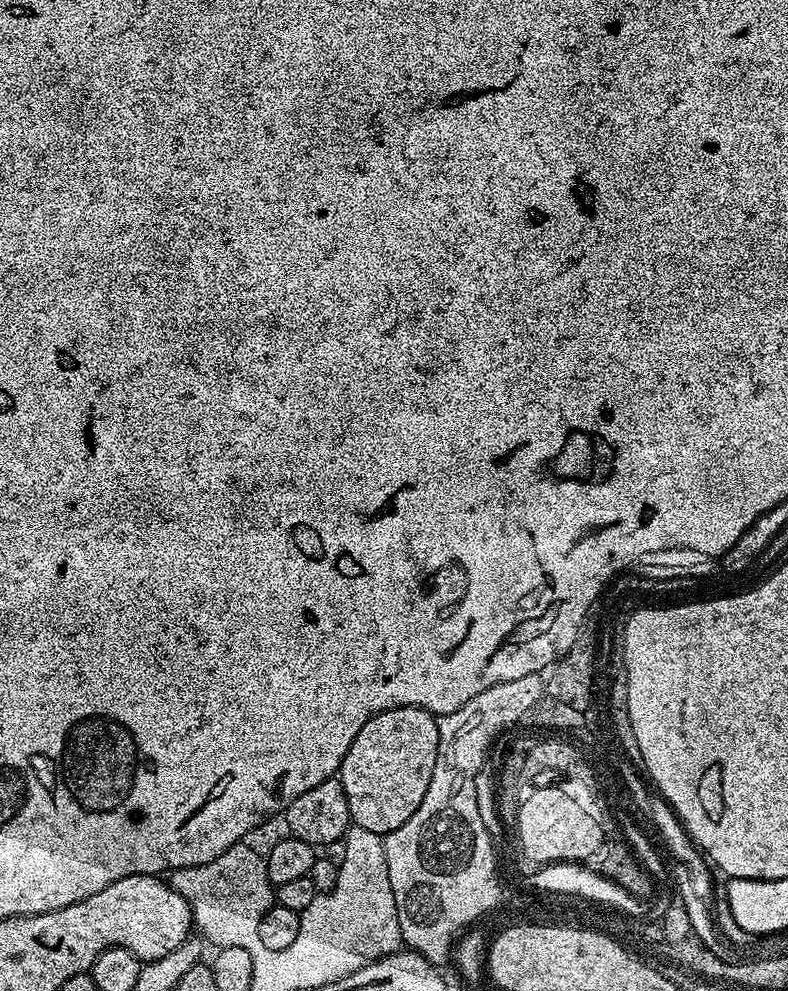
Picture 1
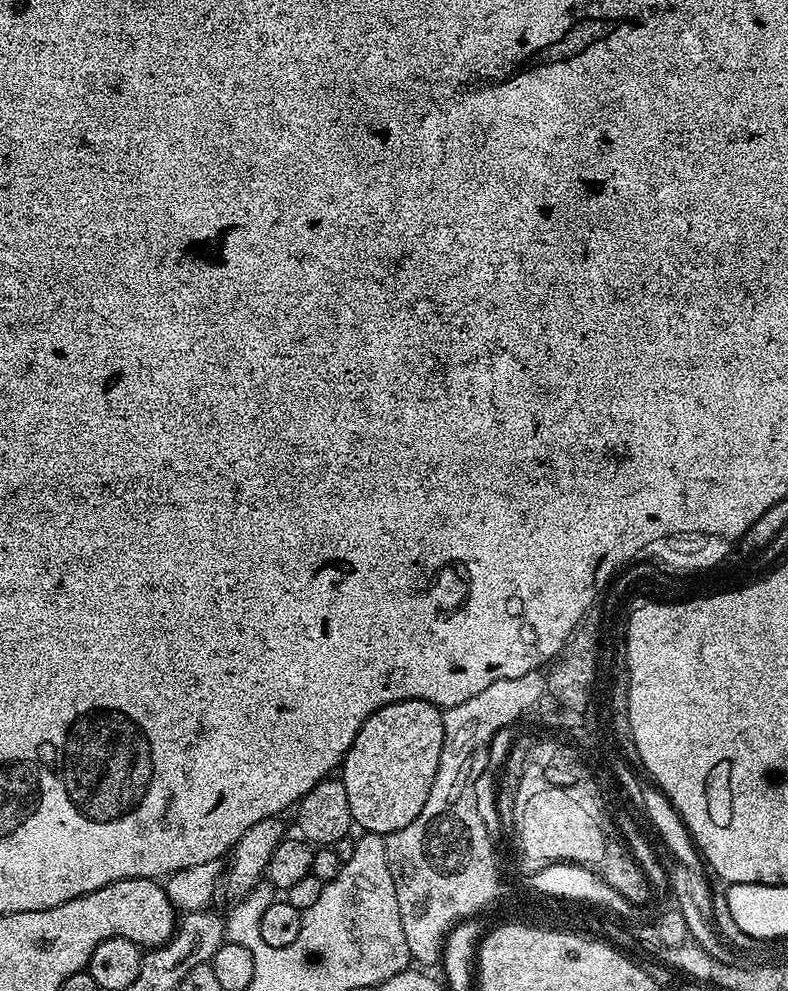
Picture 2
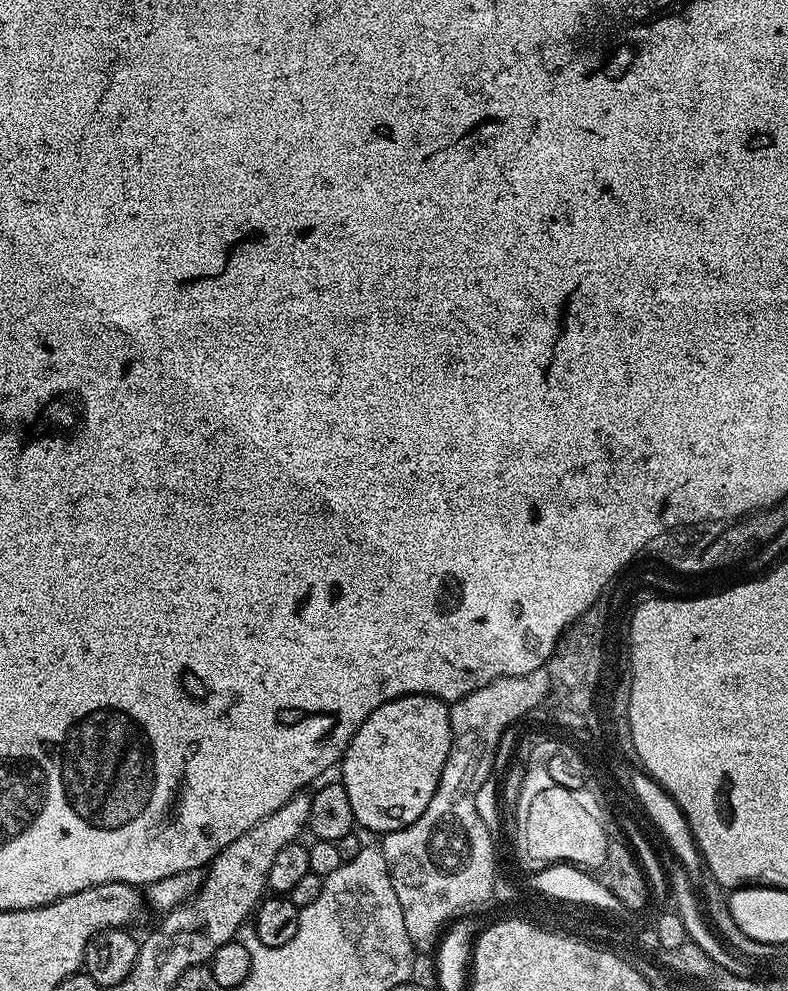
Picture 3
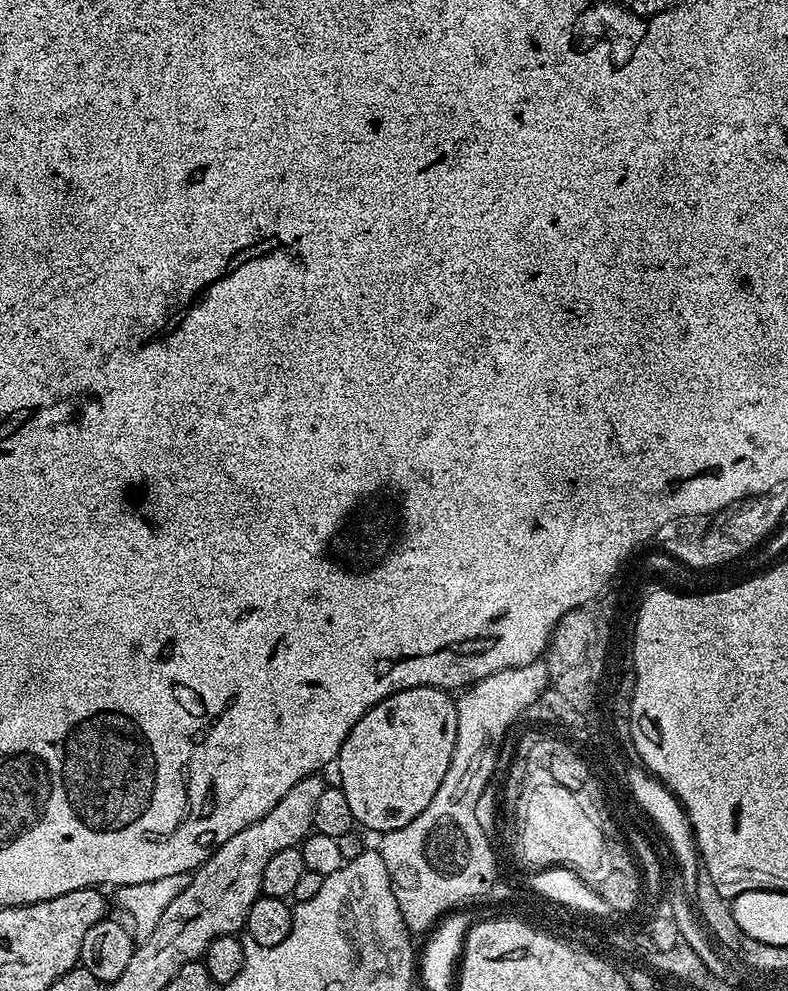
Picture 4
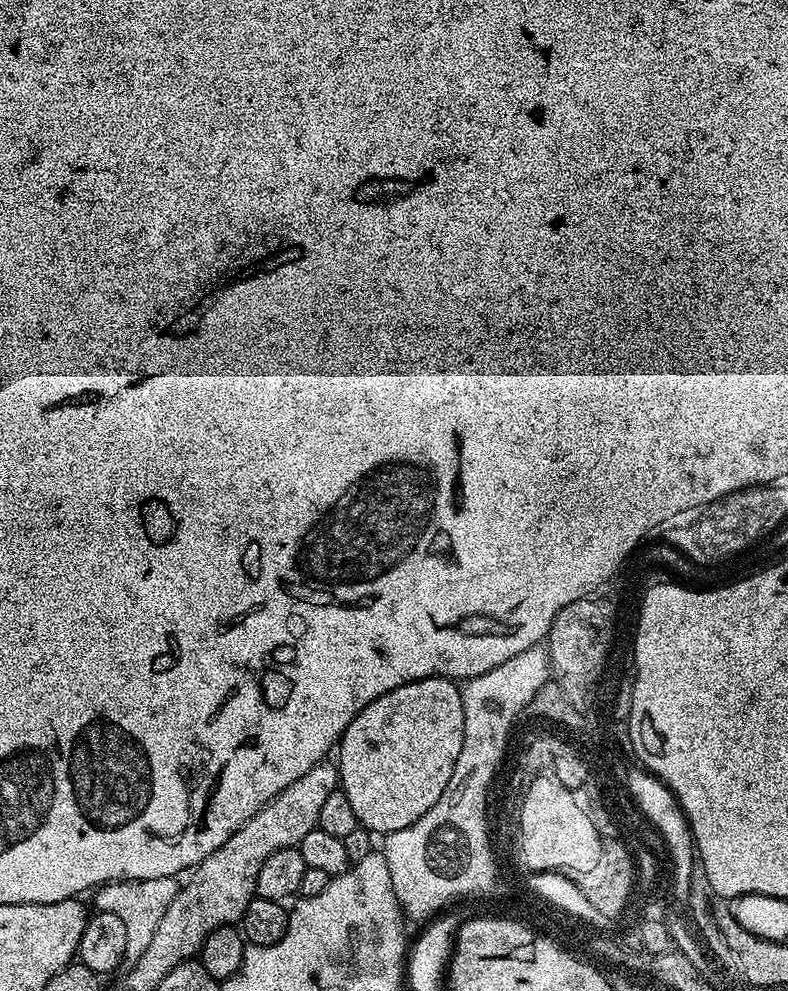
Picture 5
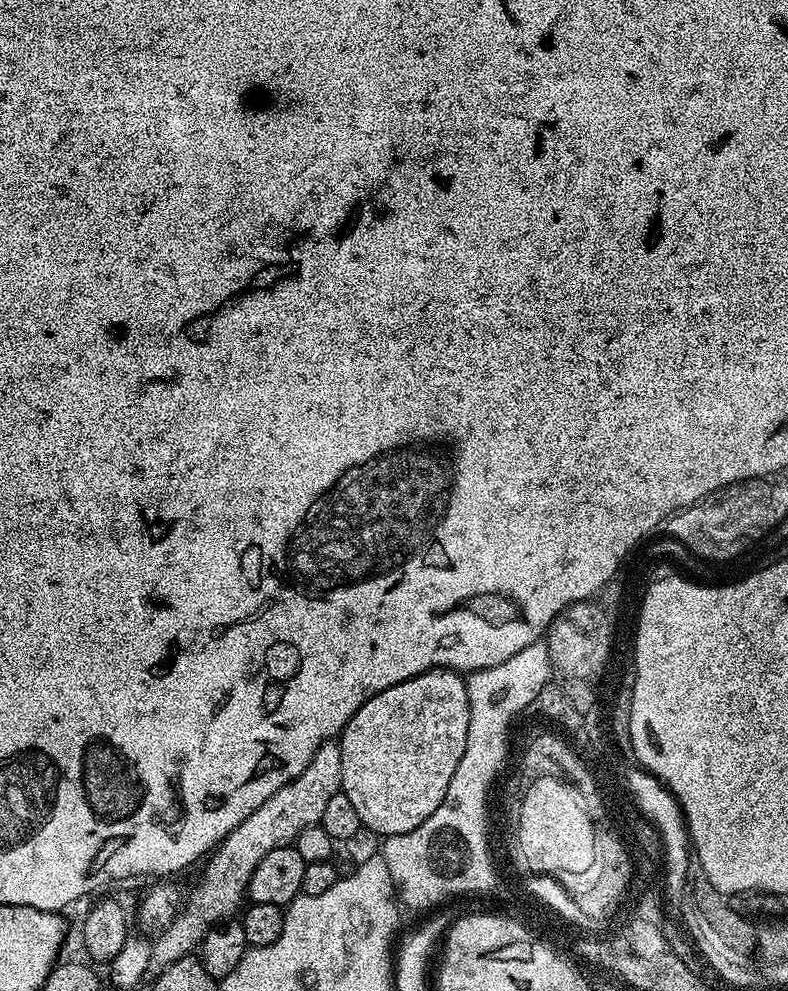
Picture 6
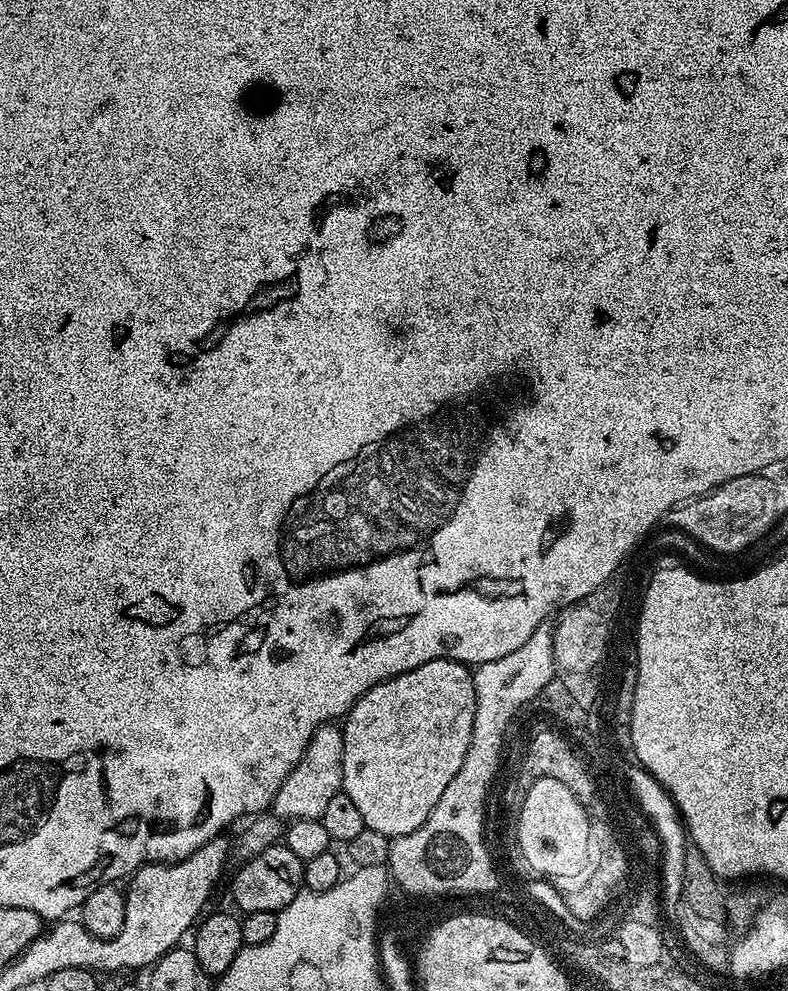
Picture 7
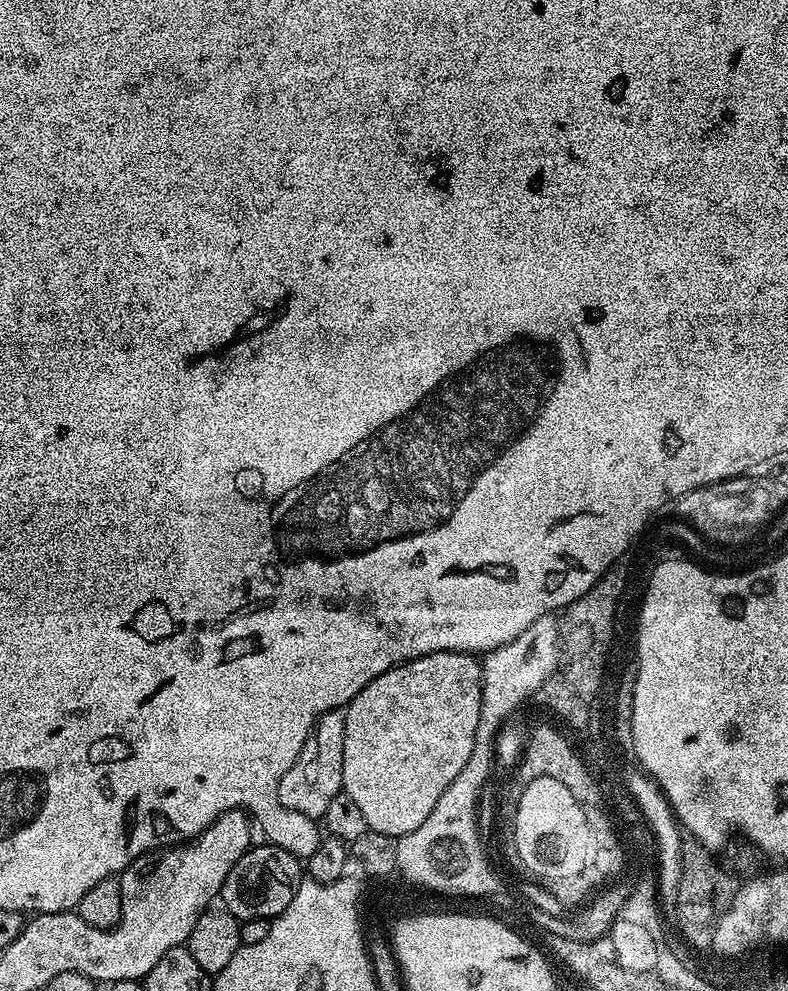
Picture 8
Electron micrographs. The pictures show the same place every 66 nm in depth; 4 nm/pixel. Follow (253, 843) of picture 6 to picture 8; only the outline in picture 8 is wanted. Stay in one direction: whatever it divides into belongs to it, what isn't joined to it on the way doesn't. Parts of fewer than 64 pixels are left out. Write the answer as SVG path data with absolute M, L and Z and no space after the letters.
M335 708L316 719L312 733L306 738L294 766L286 770L282 782L278 786L280 804L298 814L306 814L313 818L322 818L330 807L334 794L342 791L342 750L346 742L346 722L344 712Z

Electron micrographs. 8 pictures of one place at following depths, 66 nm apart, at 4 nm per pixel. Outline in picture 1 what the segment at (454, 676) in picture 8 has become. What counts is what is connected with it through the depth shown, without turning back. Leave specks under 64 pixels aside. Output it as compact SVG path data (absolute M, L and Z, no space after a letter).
M391 708L380 712L358 730L358 738L350 742L350 750L346 750L346 758L342 758L338 779L346 790L346 798L350 806L352 824L365 828L385 837L389 832L398 830L402 822L422 806L422 798L426 798L426 790L430 790L430 778L434 774L434 762L438 758L438 726L437 717L421 708Z

